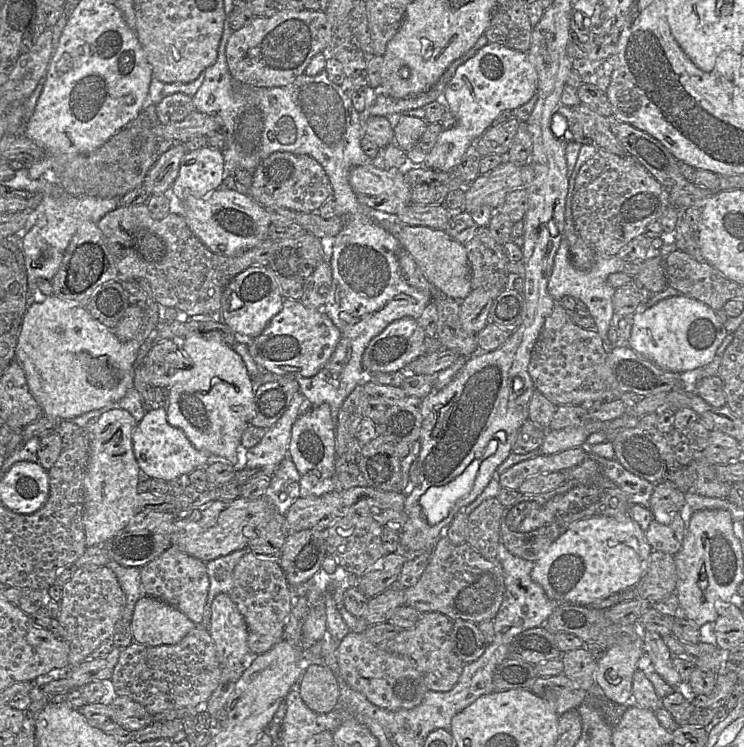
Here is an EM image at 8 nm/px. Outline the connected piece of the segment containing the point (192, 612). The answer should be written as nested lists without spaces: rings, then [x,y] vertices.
[[[171,546],[141,568],[141,584],[145,595],[173,605],[195,624],[202,623],[210,587],[206,562],[184,553],[176,546]]]

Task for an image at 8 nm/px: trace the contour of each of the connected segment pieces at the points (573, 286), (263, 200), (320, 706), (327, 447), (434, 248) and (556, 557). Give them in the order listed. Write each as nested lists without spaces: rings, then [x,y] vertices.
[[[568,193],[565,207],[565,229],[559,249],[554,258],[554,267],[548,282],[548,292],[558,303],[564,296],[572,296],[581,300],[588,308],[590,316],[595,321],[595,330],[602,339],[603,346],[607,353],[617,346],[623,346],[620,338],[616,344],[611,344],[608,339],[608,330],[612,326],[612,318],[614,315],[613,296],[615,288],[607,283],[610,274],[621,272],[625,266],[625,262],[618,256],[605,257],[596,255],[594,265],[589,270],[577,269],[571,260],[570,245],[575,242],[577,230],[572,215],[573,193]]]
[[[275,152],[254,170],[247,194],[263,207],[278,206],[295,212],[317,212],[332,196],[332,187],[322,166],[308,155]]]
[[[309,661],[304,665],[299,680],[302,700],[316,713],[332,711],[338,701],[339,686],[336,675],[320,661]]]
[[[327,403],[311,407],[298,417],[292,427],[288,455],[301,476],[312,470],[318,470],[321,474],[320,480],[333,477],[336,466],[336,441],[334,422],[331,417],[330,406]]]
[[[377,221],[378,224],[391,233],[414,258],[423,275],[431,282],[443,295],[454,300],[463,300],[471,291],[471,271],[466,249],[463,244],[451,238],[445,230],[433,229],[427,226],[413,226],[398,221]]]
[[[592,516],[570,524],[534,562],[531,578],[559,603],[588,605],[634,588],[645,573],[652,547],[632,518]]]

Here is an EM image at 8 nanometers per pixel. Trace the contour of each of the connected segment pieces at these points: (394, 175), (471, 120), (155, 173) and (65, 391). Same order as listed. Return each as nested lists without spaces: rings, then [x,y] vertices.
[[[356,166],[349,173],[349,184],[361,204],[377,211],[397,214],[413,204],[410,187],[397,168]]]
[[[488,43],[473,57],[459,65],[444,91],[445,106],[457,119],[457,124],[450,129],[444,129],[432,150],[425,158],[425,168],[449,171],[461,161],[466,150],[492,126],[493,121],[506,110],[515,110],[528,102],[537,92],[538,74],[526,52],[510,49],[499,43]]]
[[[177,143],[158,157],[143,182],[143,187],[149,195],[164,194],[171,188],[185,153],[183,143]]]
[[[48,296],[41,303],[28,306],[16,347],[16,360],[23,368],[31,394],[42,409],[43,415],[72,420],[84,413],[117,404],[133,387],[136,359],[141,345],[155,330],[159,317],[158,303],[147,297],[149,307],[136,336],[129,341],[120,341],[113,329],[109,329],[87,311],[86,307],[67,302],[57,296]]]

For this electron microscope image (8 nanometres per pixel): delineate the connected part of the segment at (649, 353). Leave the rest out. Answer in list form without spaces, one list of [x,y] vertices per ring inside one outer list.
[[[684,295],[664,299],[645,311],[636,311],[631,317],[631,323],[627,346],[661,369],[679,374],[712,362],[727,336],[724,325],[713,309]]]

